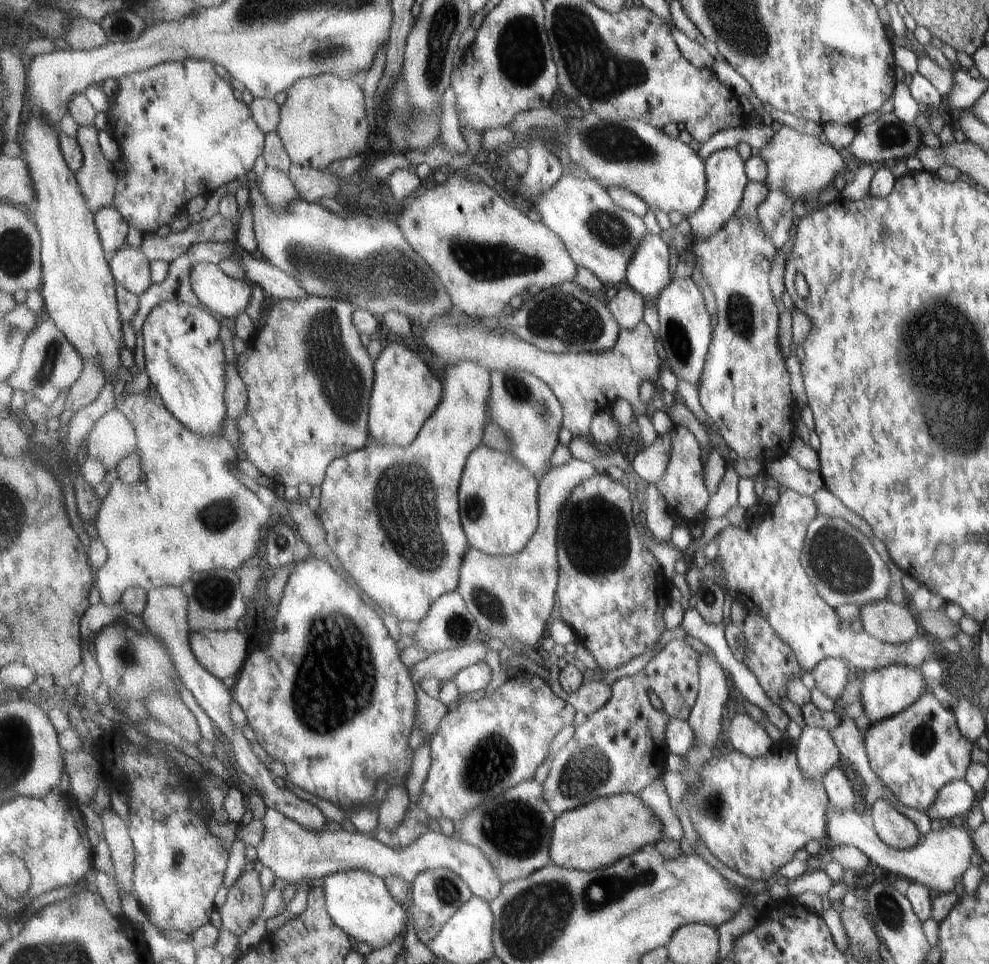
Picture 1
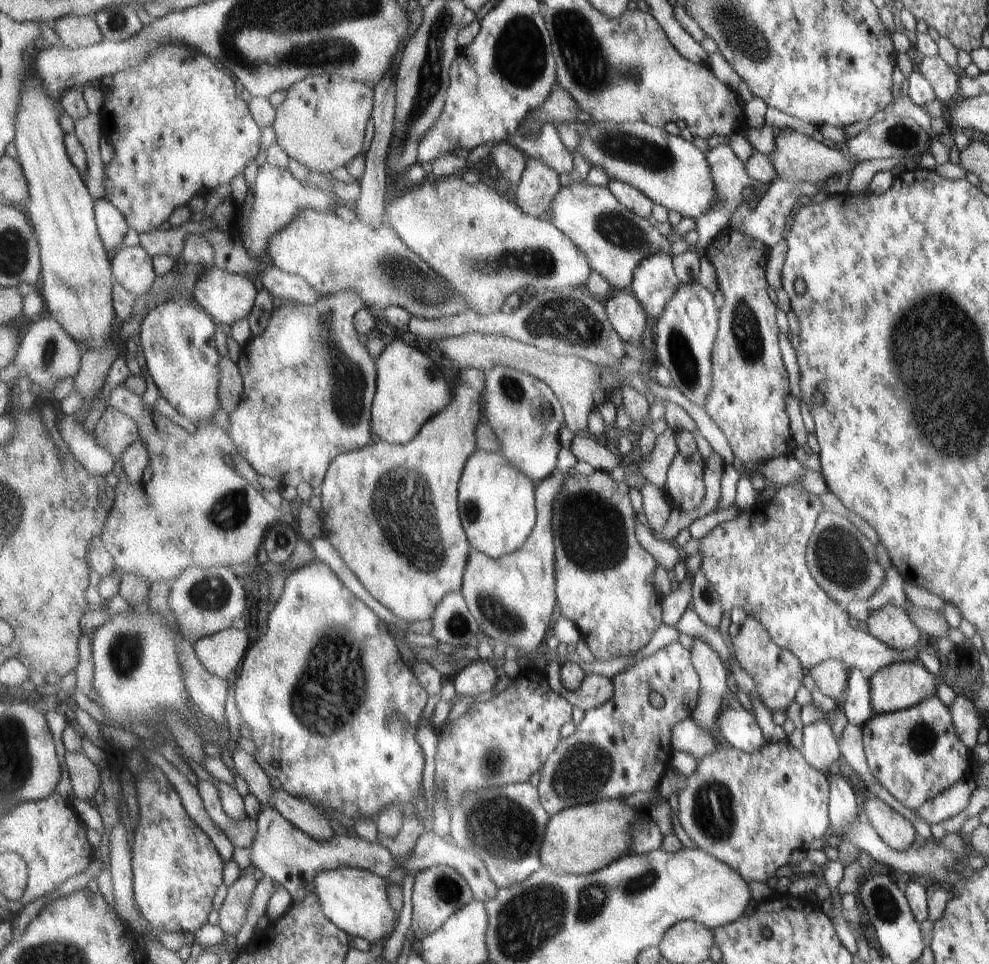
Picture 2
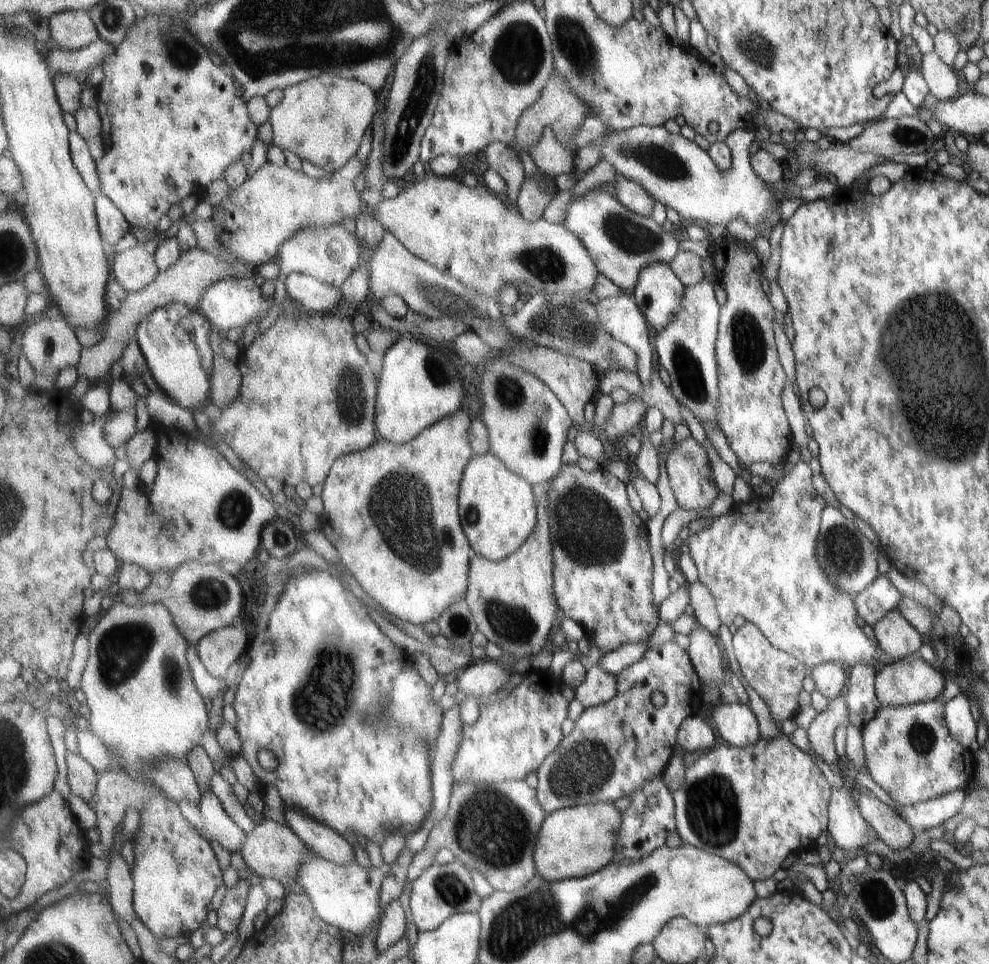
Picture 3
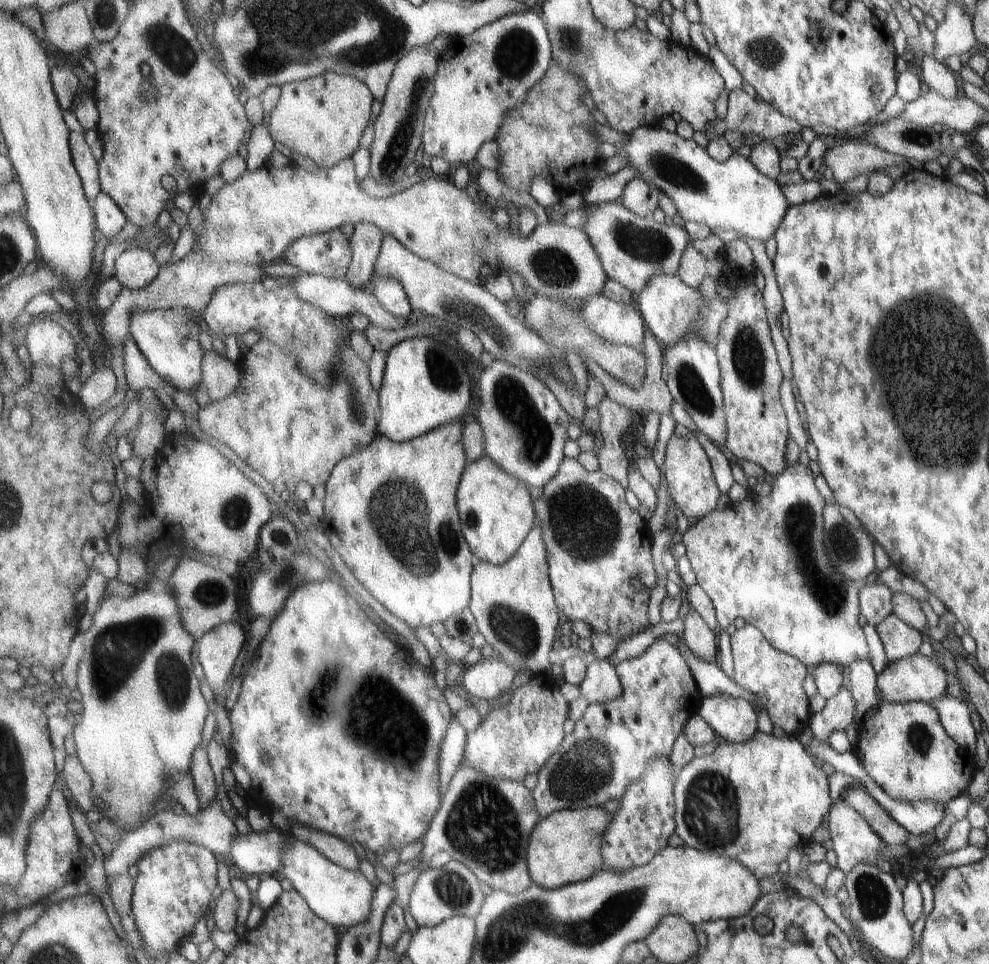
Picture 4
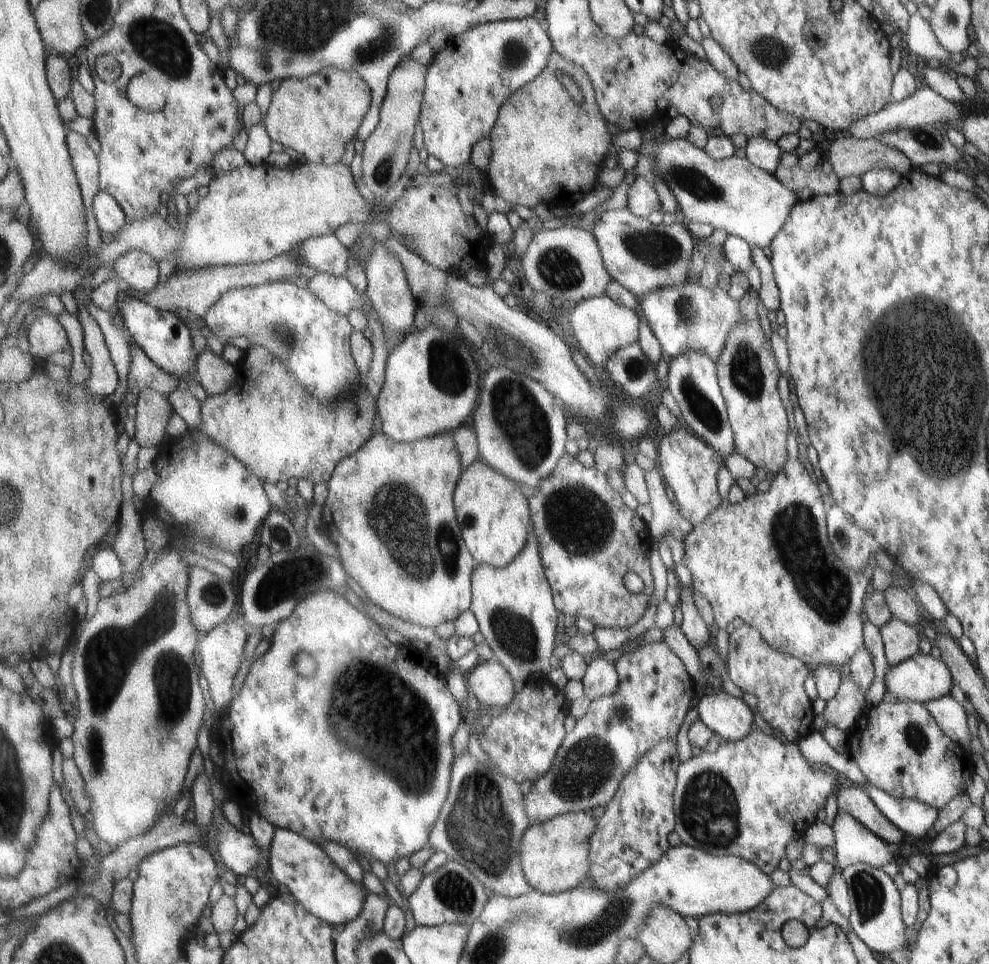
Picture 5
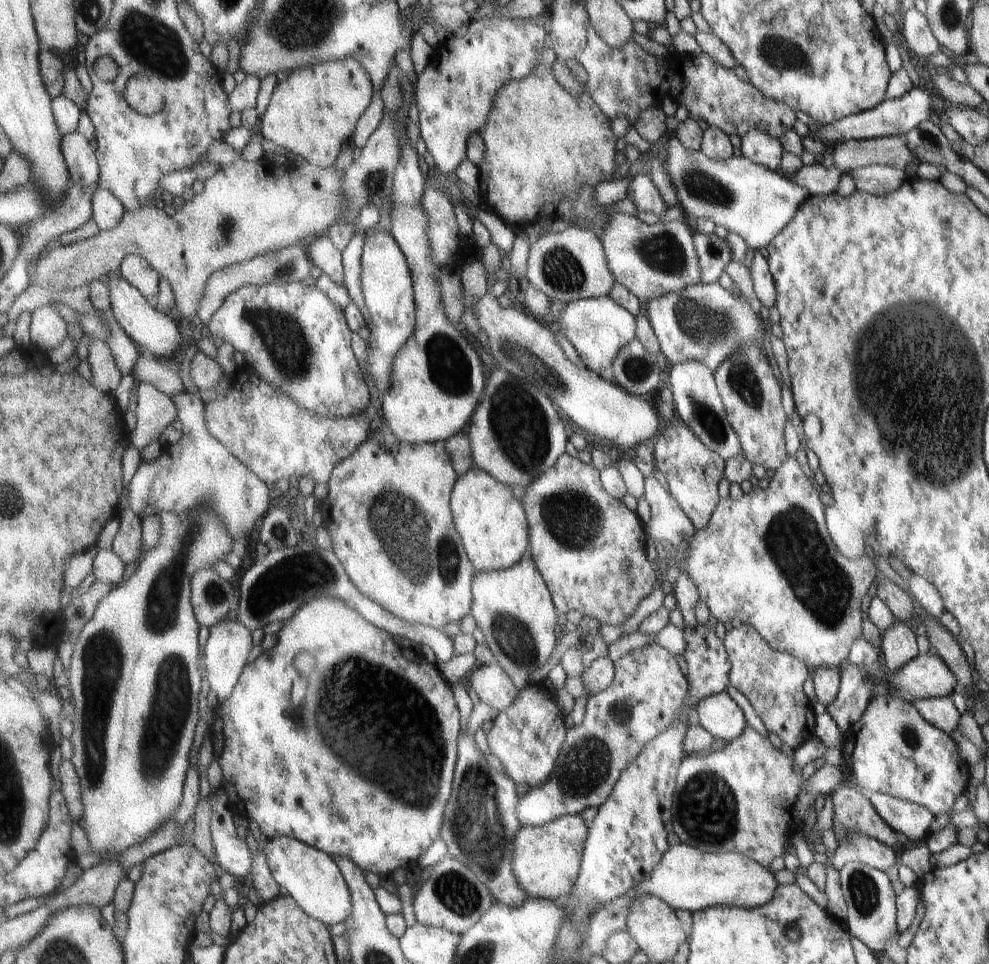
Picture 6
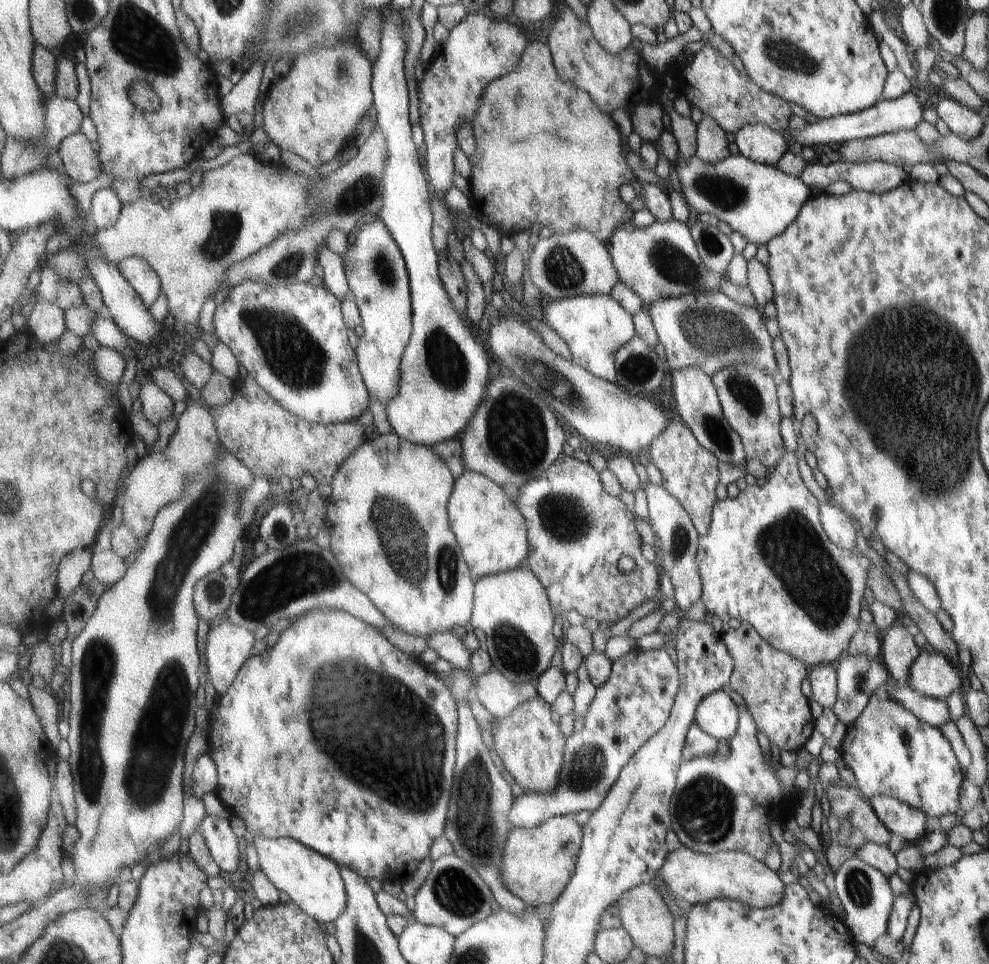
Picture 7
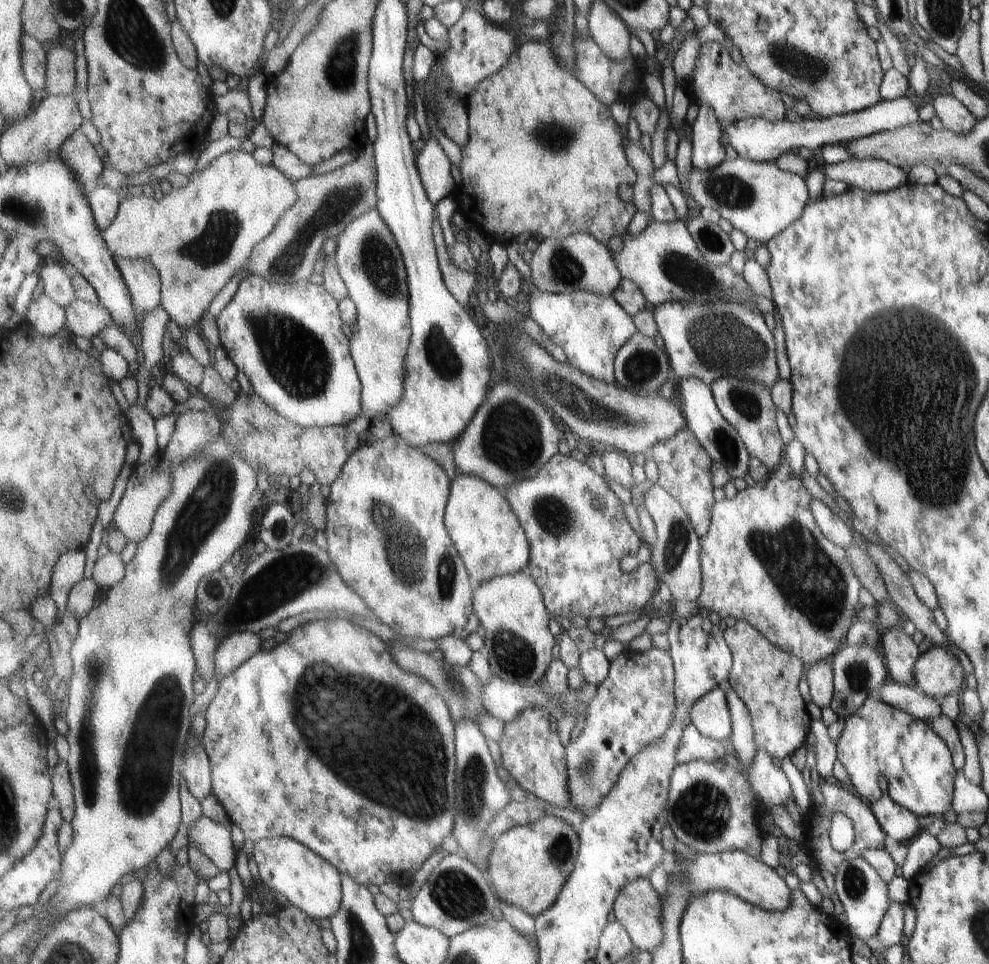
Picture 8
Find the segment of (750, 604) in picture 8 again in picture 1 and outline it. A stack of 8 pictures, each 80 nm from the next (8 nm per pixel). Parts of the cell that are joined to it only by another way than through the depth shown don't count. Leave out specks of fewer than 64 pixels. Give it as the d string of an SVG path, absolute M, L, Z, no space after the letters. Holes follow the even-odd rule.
M786 489L779 492L778 501L769 510L763 510L762 519L759 524L753 525L747 522L743 527L732 527L728 525L717 534L718 551L713 563L719 565L724 572L725 584L721 585L726 595L732 600L742 594L746 594L747 600L753 602L757 607L757 613L761 614L778 637L793 651L802 672L810 670L820 661L827 657L841 659L849 667L855 670L874 671L889 665L903 665L918 670L923 660L934 658L943 663L944 652L939 652L925 637L918 633L909 642L889 644L869 636L863 632L854 634L850 630L842 631L836 612L827 606L823 599L817 594L815 587L811 584L804 568L800 565L800 552L805 538L805 531L810 520L815 517L815 507L810 497L800 495L795 491Z

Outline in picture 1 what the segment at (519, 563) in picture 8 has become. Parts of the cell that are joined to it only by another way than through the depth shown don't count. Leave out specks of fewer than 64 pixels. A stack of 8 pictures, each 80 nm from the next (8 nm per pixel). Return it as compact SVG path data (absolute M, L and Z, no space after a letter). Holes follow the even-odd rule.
M485 444L469 455L460 482L460 517L471 547L491 556L519 554L540 527L540 480L513 453L499 452Z

